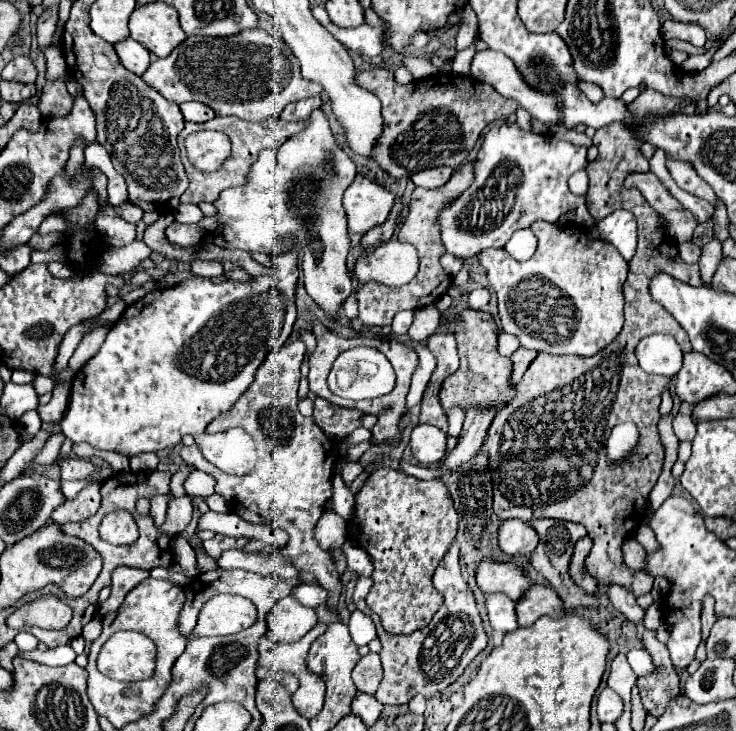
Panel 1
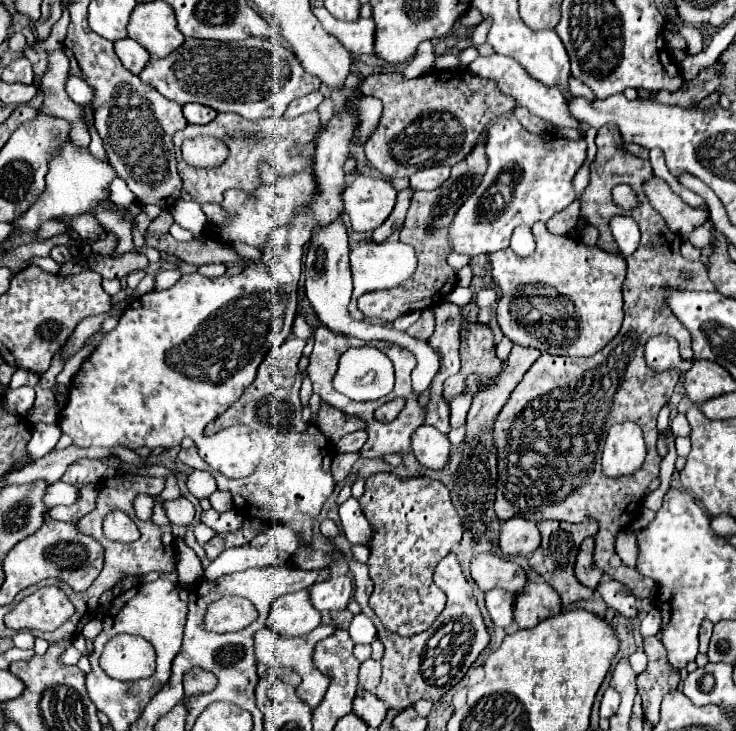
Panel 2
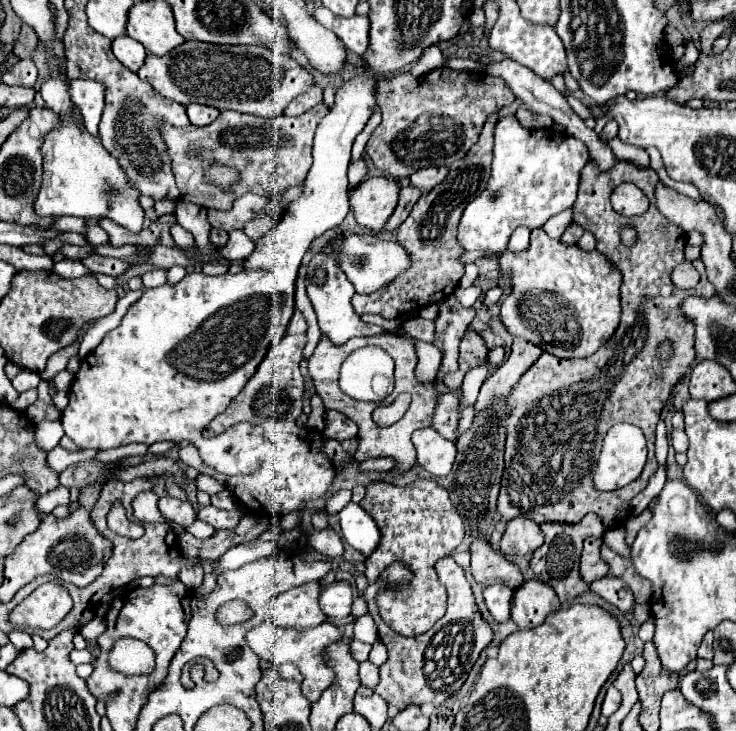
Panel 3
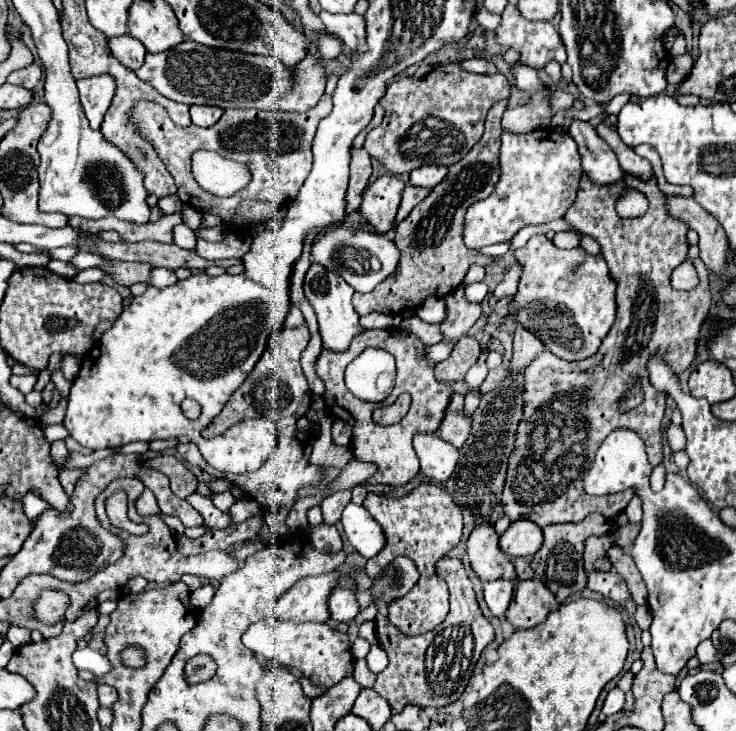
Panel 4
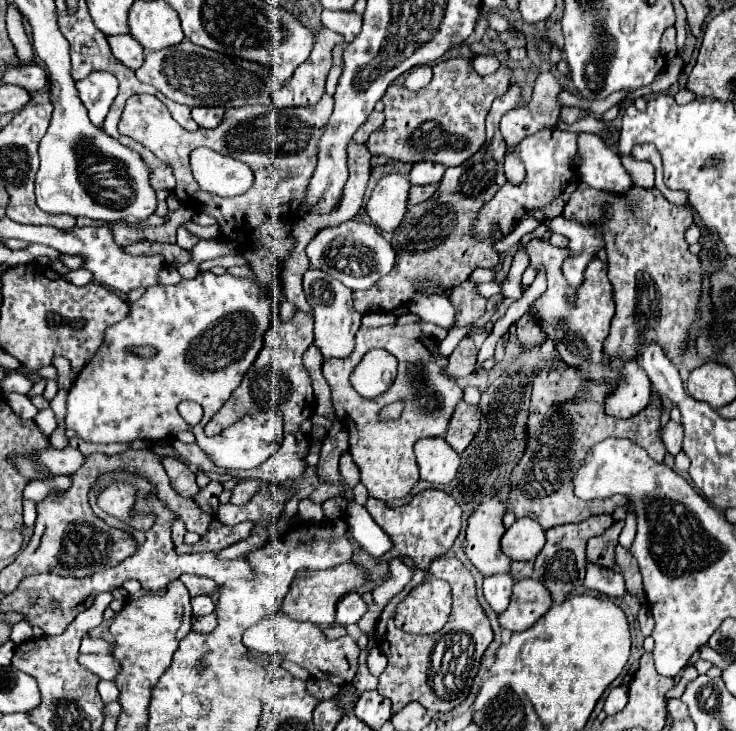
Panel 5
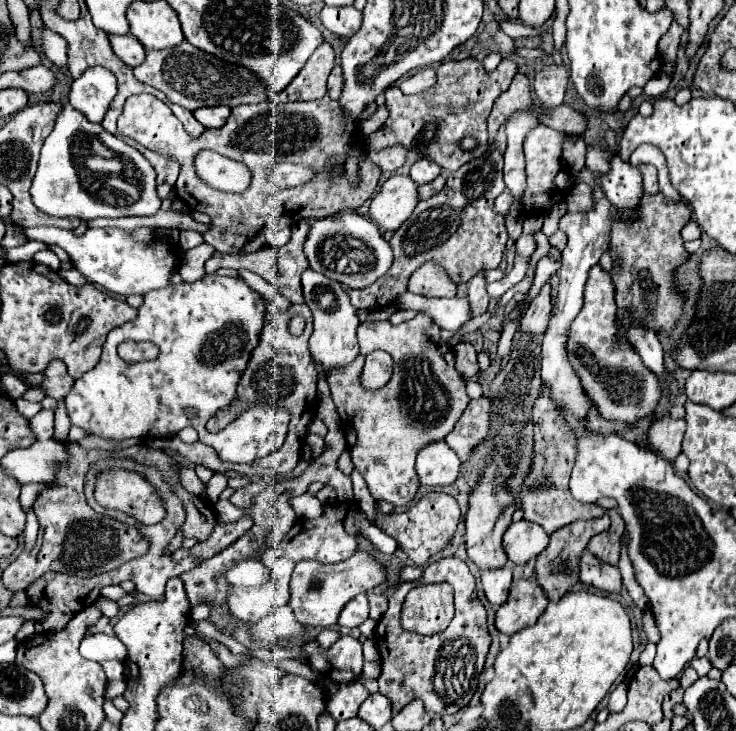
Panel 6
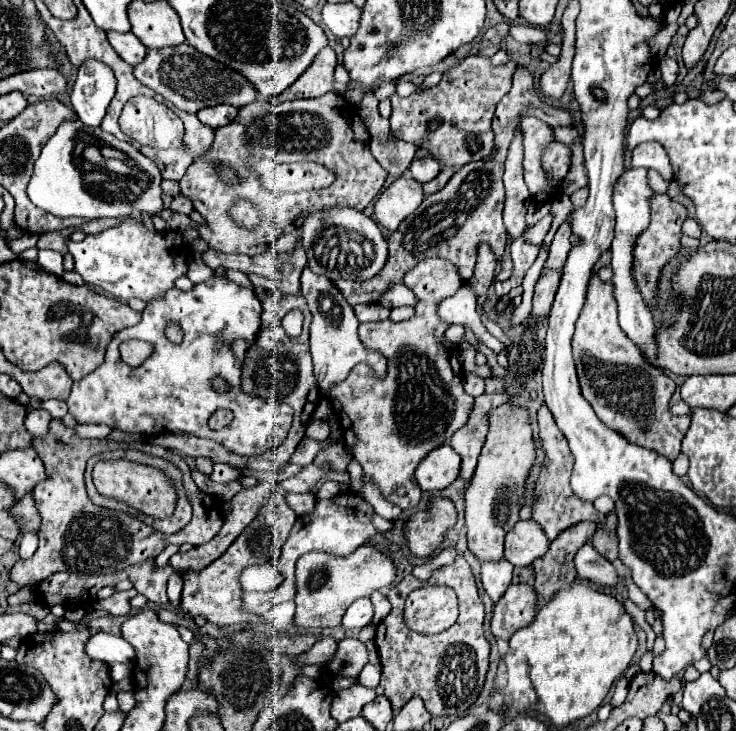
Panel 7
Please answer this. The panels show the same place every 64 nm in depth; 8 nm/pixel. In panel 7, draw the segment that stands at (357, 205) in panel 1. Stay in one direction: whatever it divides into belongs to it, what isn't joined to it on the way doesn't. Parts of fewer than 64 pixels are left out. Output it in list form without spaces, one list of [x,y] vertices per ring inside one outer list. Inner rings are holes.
[[[398,176],[376,198],[374,220],[380,226],[384,226],[386,230],[394,232],[400,226],[400,222],[418,208],[422,198],[424,198],[424,194],[422,194],[420,182],[416,182],[408,176]]]

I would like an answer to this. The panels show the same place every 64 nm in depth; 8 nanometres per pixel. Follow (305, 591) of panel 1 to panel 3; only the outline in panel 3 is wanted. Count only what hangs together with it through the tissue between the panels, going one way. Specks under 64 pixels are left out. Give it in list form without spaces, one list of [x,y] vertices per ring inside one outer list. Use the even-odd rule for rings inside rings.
[[[334,580],[330,584],[320,584],[320,608],[330,618],[346,618],[352,604],[352,586],[348,580]]]

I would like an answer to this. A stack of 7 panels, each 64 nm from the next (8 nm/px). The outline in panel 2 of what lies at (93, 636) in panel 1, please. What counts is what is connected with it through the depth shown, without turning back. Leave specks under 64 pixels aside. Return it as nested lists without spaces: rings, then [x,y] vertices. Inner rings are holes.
[[[93,618],[89,620],[84,626],[83,636],[86,639],[94,640],[96,636],[102,631],[102,628],[102,621],[97,618]]]

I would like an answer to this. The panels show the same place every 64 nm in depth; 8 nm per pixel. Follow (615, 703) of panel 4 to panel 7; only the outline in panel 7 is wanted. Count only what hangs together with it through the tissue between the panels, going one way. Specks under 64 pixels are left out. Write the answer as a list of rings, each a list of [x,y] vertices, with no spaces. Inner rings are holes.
[[[620,678],[618,684],[616,684],[616,688],[614,688],[612,700],[610,700],[612,708],[618,708],[618,706],[626,700],[626,694],[628,694],[628,680],[626,680],[626,678]]]

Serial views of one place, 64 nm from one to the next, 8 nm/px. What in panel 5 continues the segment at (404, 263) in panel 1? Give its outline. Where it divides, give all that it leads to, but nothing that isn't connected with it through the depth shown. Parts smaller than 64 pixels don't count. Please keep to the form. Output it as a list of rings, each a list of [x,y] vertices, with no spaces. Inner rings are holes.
[[[348,220],[344,224],[320,230],[316,238],[308,244],[306,254],[310,258],[312,268],[324,270],[326,274],[340,280],[350,290],[368,290],[382,276],[386,276],[396,262],[396,252],[392,244],[384,236],[380,236],[374,226],[356,220]]]

